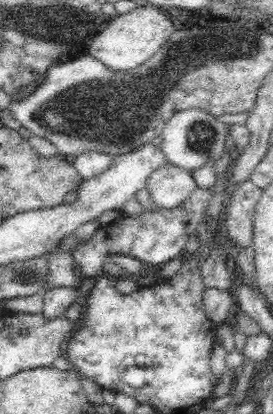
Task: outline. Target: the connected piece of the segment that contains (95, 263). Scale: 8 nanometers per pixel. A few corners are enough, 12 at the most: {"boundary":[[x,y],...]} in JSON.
{"boundary":[[213,190],[100,225],[72,250],[80,276],[111,254],[149,265],[183,257]]}

